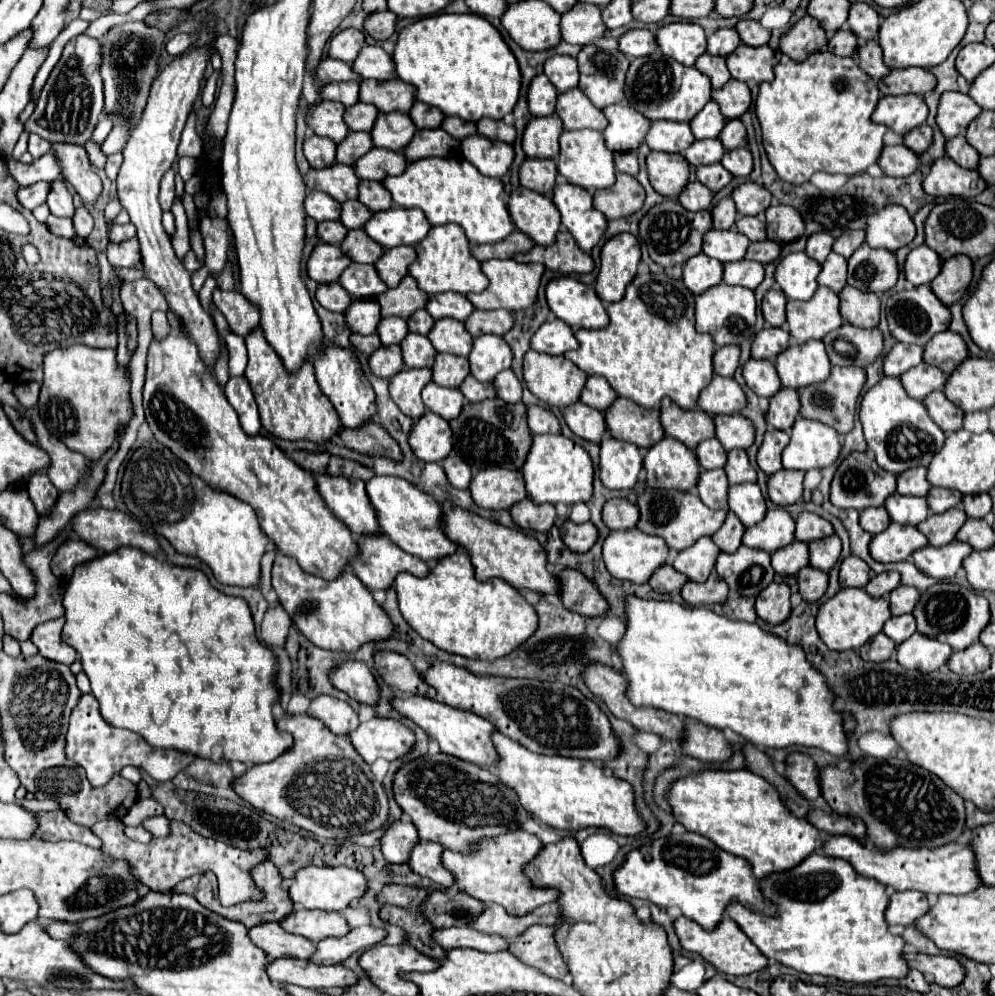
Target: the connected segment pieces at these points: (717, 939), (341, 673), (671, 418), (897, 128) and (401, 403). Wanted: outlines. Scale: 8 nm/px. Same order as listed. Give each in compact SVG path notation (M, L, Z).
M681 916L675 920L675 934L681 942L681 946L687 950L687 952L695 952L699 954L705 962L709 962L717 972L723 972L723 974L733 974L733 976L745 976L745 974L751 974L751 972L759 972L761 968L767 966L767 958L761 956L759 948L745 936L745 932L731 920L731 918L725 918L721 920L721 924L717 924L717 928L713 932L709 930L703 930L701 926L697 926L693 920Z
M355 660L341 662L335 670L329 672L329 680L335 688L347 692L359 704L373 706L377 702L377 694L379 694L377 682L371 670L367 668L367 664L363 662L355 662Z
M663 400L661 404L661 424L665 434L683 442L691 450L697 448L701 440L713 438L713 418L707 412L699 408L683 410L673 404L673 400Z
M883 96L873 112L873 122L885 124L897 136L909 134L927 120L927 104L921 96Z
M421 368L421 370L401 370L389 384L391 398L401 408L403 414L407 414L413 420L419 420L425 414L425 404L421 400L421 390L431 382L433 370Z

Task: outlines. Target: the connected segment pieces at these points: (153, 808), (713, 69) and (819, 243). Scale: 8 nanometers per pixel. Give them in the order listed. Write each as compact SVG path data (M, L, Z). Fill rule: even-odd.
M139 798L137 804L133 804L133 808L129 808L129 812L123 816L123 822L125 826L139 826L143 818L157 814L163 814L163 806L155 798Z
M703 54L703 56L697 60L695 68L697 68L699 72L703 72L703 74L709 76L713 88L721 88L721 86L725 86L725 84L731 80L729 70L727 70L727 64L725 64L725 58L721 58L721 56Z
M817 232L815 236L809 236L809 240L807 240L807 254L811 256L811 258L815 258L817 262L825 262L827 260L827 256L829 256L829 252L833 250L833 236L829 236L829 234L825 234L825 232Z

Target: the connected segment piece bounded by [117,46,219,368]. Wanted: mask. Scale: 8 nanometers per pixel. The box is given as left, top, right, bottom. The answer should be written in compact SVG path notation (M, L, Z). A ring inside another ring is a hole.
M199 46L175 58L169 66L161 70L159 78L151 86L147 108L123 150L125 160L117 176L119 202L129 212L131 222L137 226L137 238L141 242L141 256L143 256L143 266L147 270L147 280L153 280L165 292L169 308L183 320L189 336L195 338L199 346L199 354L209 368L213 368L219 356L219 334L213 324L213 318L201 308L199 298L191 288L191 274L177 260L171 248L171 238L161 224L163 210L159 206L159 184L161 184L163 174L173 166L177 158L179 136L189 116L189 110L201 90L205 68L211 56L213 56L211 46Z

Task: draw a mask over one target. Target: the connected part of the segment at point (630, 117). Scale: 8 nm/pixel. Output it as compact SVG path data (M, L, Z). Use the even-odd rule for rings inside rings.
M613 104L607 106L603 112L609 120L603 136L611 152L631 152L645 142L645 132L649 132L651 122L641 116L631 104Z

